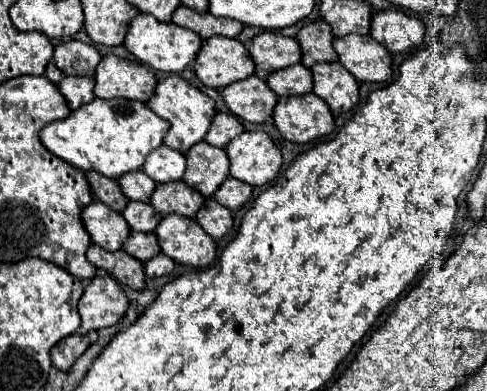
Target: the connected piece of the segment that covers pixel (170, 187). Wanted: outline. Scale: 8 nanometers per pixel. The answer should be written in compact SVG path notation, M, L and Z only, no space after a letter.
M183 180L157 184L153 198L151 198L151 206L159 214L163 214L163 216L179 214L179 216L187 216L187 218L195 218L195 214L203 206L203 202L205 202L205 196L199 194L197 190L191 190L191 186L187 186Z

